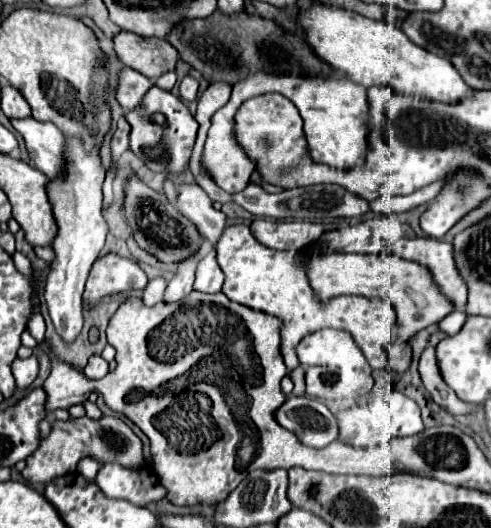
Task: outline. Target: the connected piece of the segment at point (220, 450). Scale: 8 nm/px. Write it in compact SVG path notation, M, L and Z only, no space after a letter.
M193 290L183 302L159 302L151 308L137 298L129 298L119 306L107 328L107 340L117 352L115 370L99 380L91 380L55 358L53 370L43 384L47 394L45 410L49 414L57 408L71 408L75 404L83 404L93 392L101 394L113 412L127 416L151 440L155 474L167 488L169 502L175 506L217 506L217 502L225 500L225 496L237 488L247 472L255 468L289 470L299 466L333 474L357 474L357 448L335 440L333 444L315 450L303 446L293 432L285 432L285 428L275 422L273 412L287 398L279 386L281 378L287 374L279 352L279 330L281 322L275 316L231 302L223 292L201 294Z

